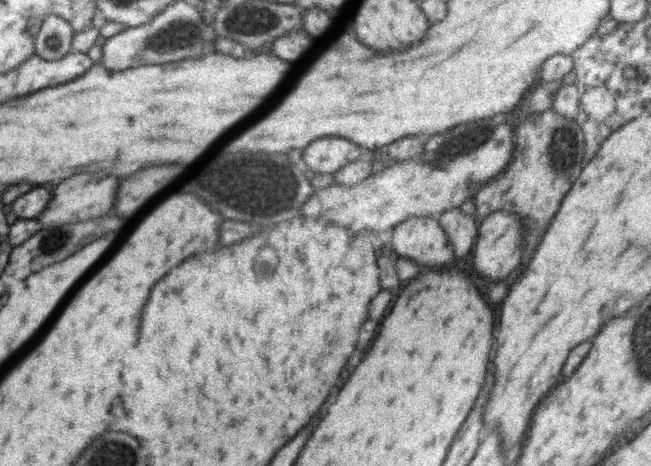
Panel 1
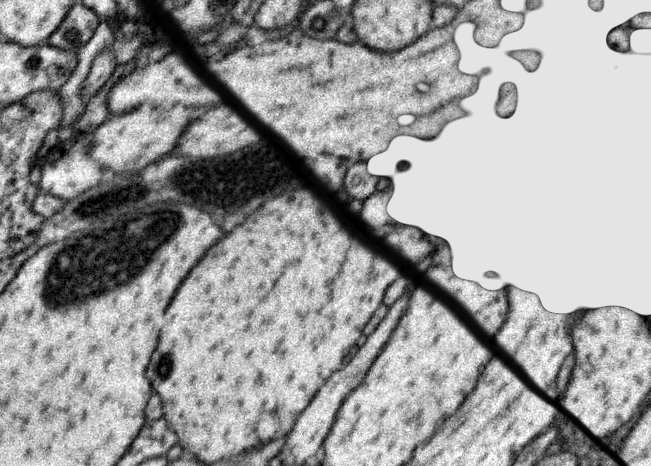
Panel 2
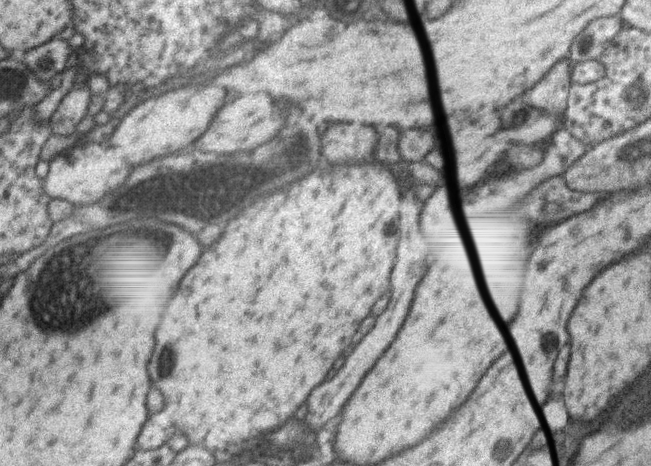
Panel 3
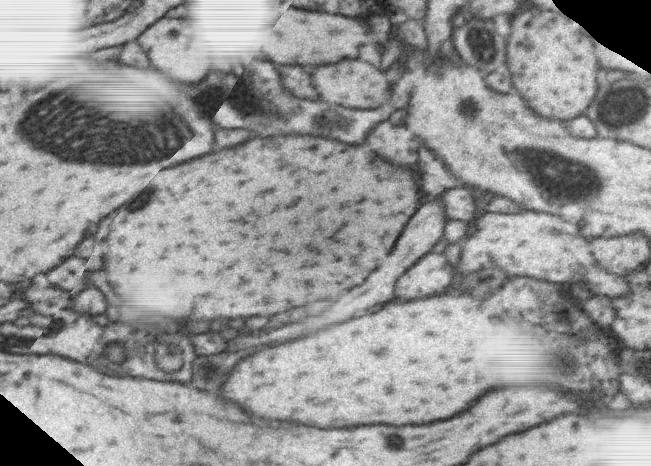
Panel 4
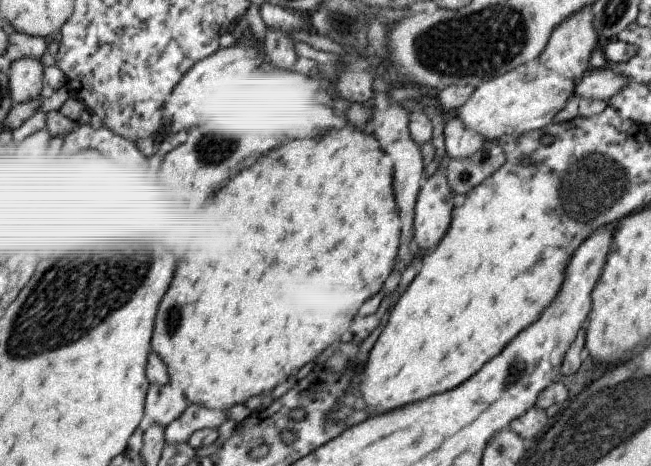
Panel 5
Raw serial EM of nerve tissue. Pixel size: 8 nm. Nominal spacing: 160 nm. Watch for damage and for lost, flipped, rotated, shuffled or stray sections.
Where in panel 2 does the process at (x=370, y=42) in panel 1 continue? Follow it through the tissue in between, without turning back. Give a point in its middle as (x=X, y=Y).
(x=390, y=14)

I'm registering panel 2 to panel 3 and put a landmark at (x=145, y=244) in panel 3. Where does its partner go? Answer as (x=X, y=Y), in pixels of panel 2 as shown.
(x=151, y=235)

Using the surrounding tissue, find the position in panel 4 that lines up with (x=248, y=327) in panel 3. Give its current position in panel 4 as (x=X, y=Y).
(x=207, y=241)

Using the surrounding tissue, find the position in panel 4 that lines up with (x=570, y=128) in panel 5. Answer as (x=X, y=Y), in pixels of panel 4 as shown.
(x=587, y=302)

